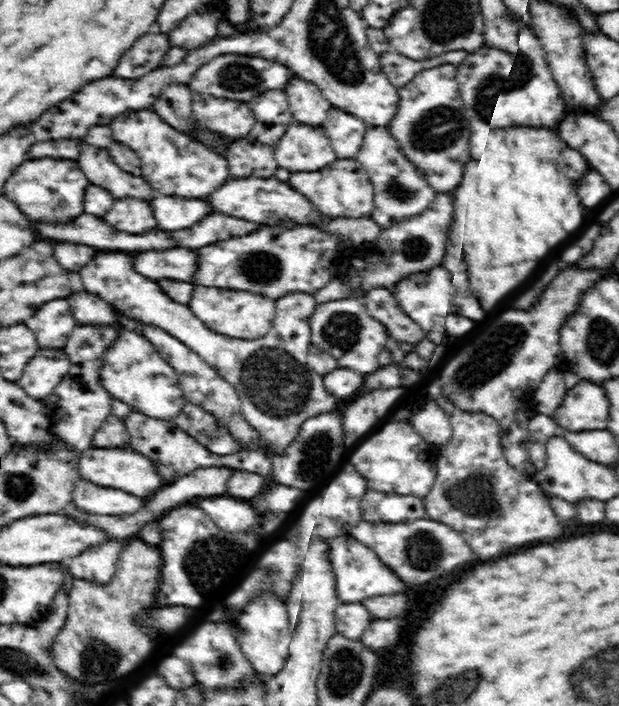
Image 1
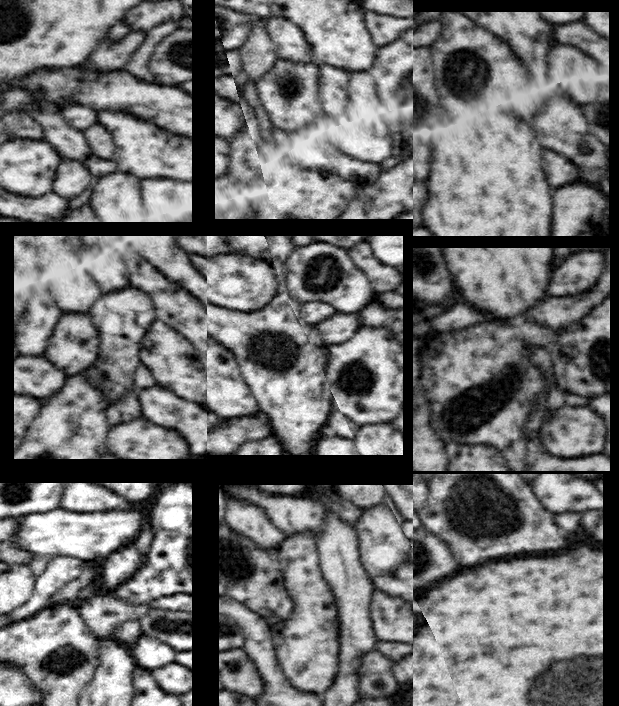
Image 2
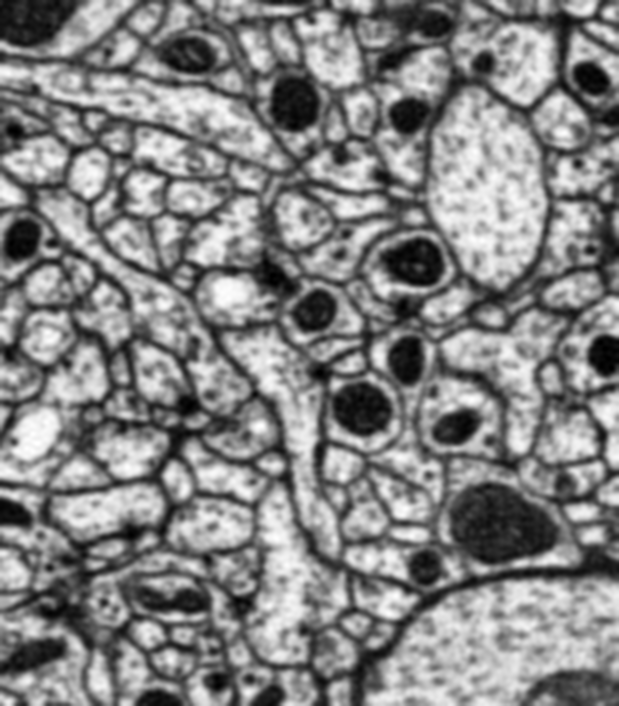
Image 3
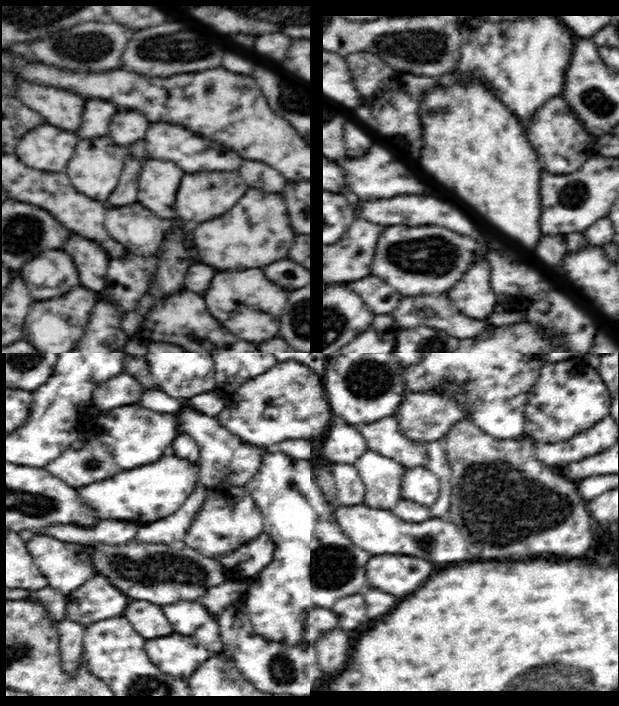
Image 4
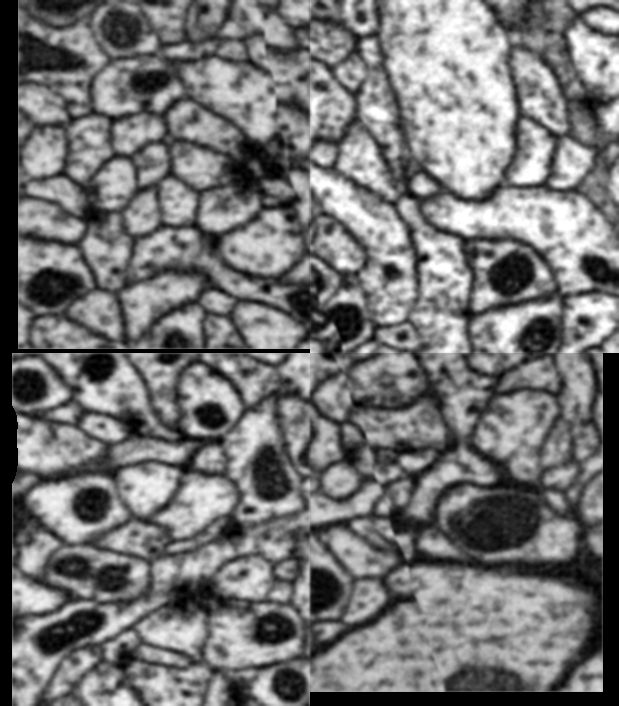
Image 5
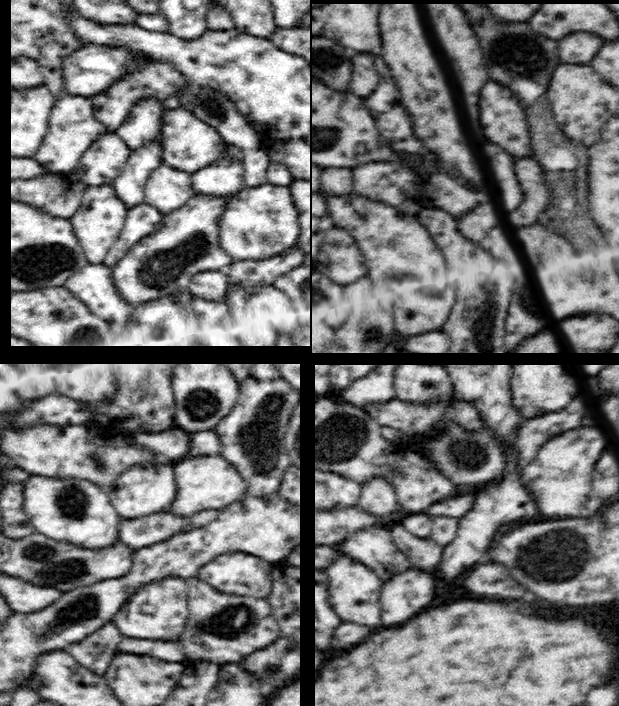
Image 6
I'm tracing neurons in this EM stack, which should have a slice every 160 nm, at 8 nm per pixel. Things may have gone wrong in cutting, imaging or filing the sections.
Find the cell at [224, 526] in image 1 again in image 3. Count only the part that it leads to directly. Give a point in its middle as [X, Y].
[207, 524]

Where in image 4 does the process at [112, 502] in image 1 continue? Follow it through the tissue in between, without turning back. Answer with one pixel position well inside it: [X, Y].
[86, 462]

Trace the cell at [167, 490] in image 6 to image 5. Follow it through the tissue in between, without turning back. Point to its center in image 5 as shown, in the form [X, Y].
[145, 489]

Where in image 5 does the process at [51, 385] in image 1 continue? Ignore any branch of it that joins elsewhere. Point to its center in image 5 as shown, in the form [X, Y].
[99, 311]

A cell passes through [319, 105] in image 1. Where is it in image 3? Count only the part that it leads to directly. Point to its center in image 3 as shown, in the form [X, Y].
[288, 49]

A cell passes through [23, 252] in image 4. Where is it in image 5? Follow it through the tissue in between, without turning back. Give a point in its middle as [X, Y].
[28, 217]

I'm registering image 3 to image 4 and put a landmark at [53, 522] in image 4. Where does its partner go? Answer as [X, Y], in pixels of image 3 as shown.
[45, 537]

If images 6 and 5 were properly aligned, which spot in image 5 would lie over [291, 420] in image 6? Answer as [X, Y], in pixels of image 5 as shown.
[299, 431]

